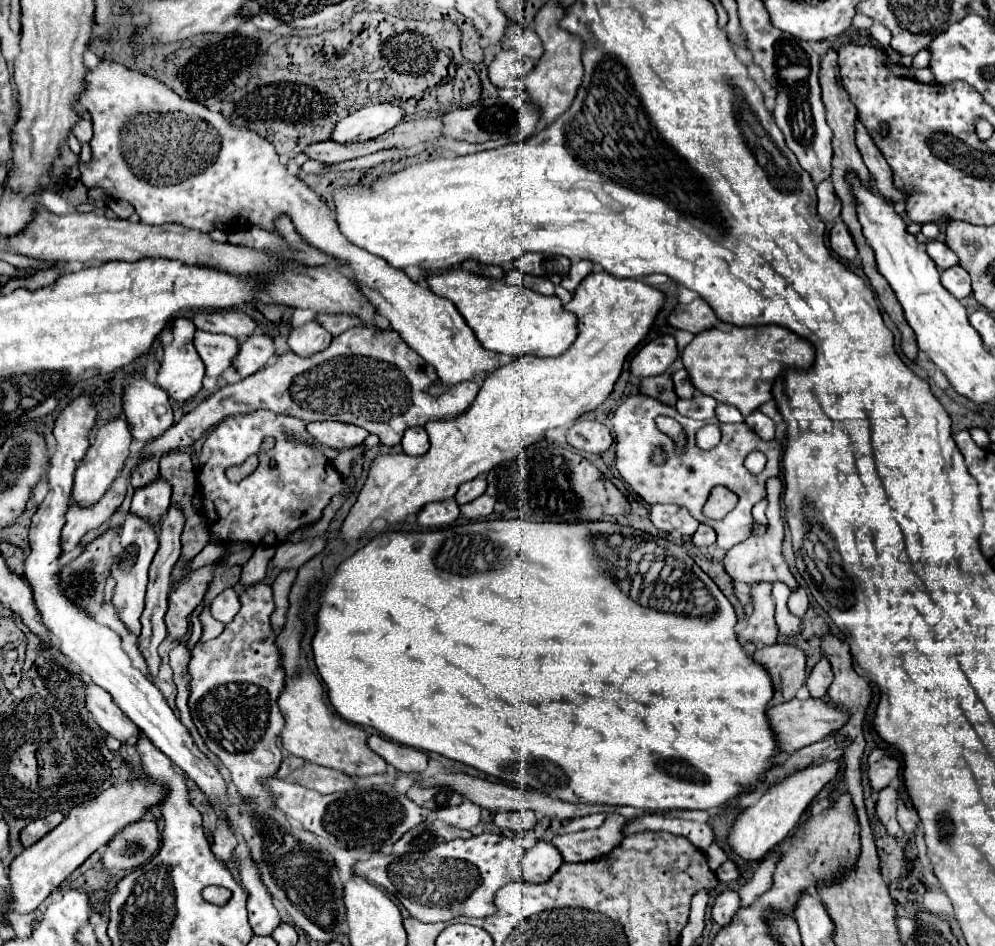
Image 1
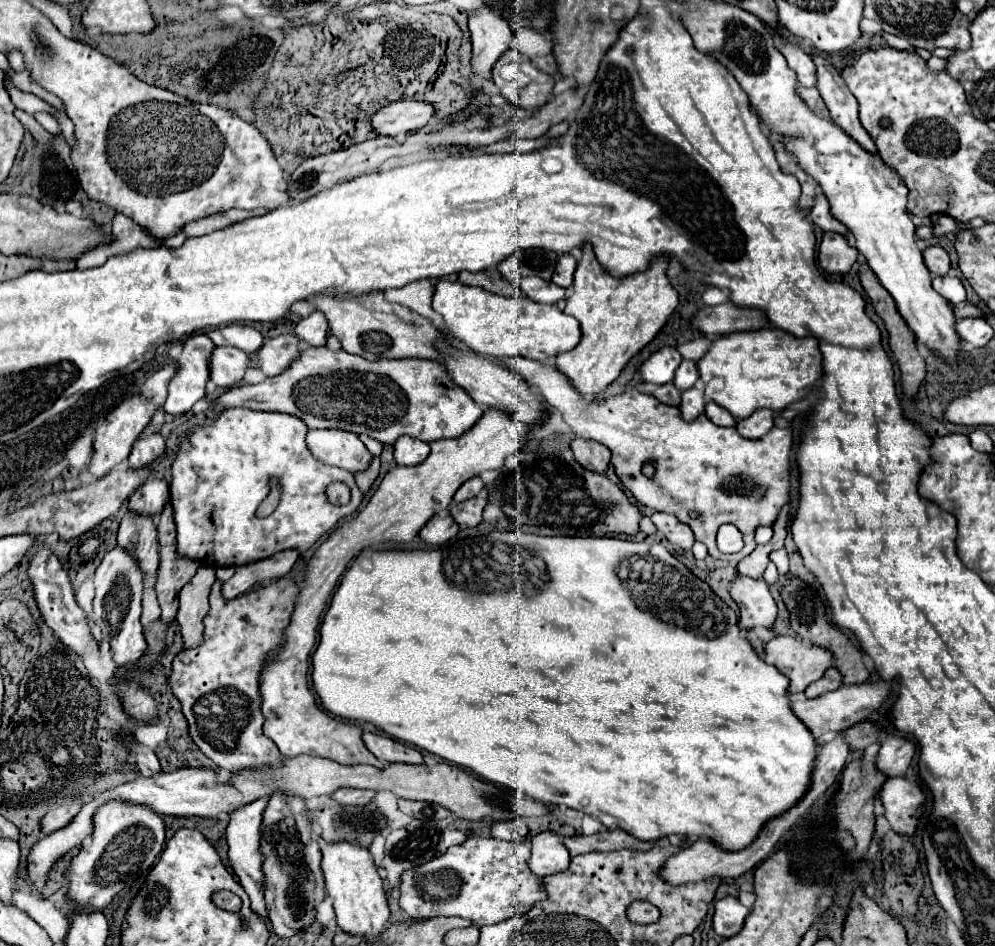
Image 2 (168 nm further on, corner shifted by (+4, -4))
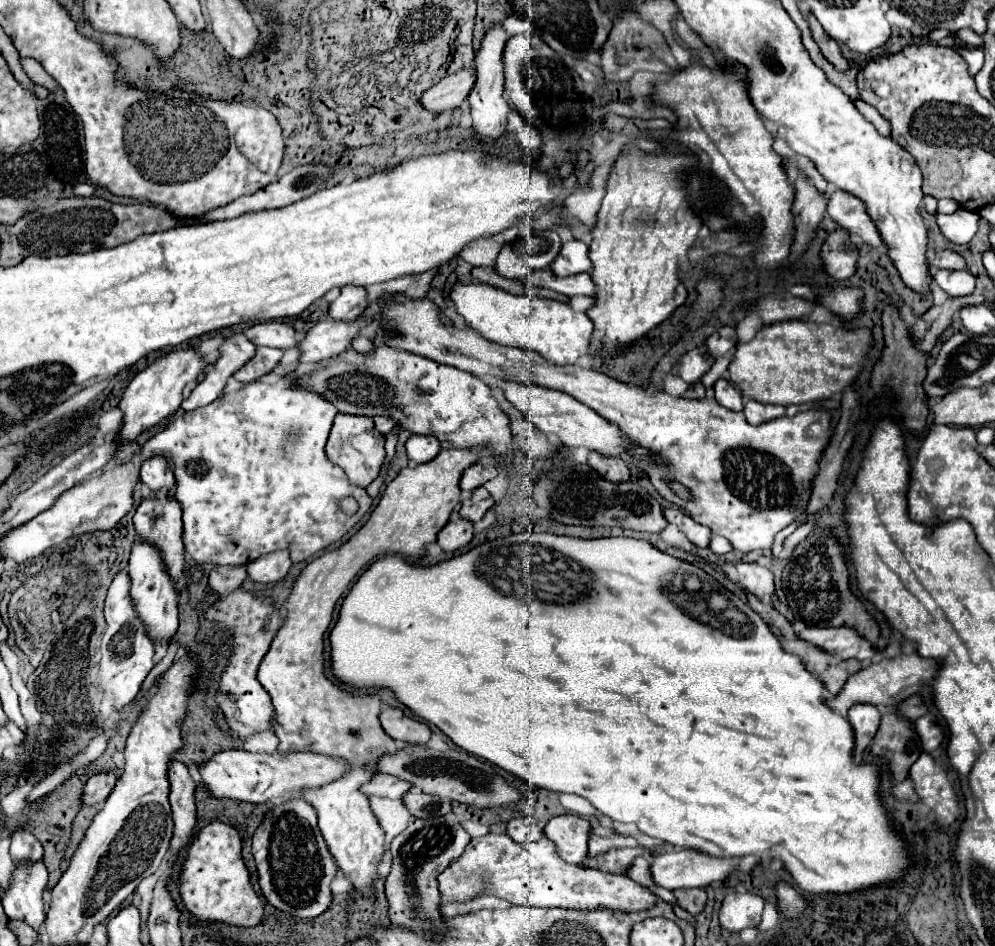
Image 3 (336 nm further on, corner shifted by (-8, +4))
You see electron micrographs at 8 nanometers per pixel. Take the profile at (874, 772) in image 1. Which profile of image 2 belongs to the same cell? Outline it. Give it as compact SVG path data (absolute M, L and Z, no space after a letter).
M888 736L880 746L876 762L880 768L884 768L884 772L888 772L888 776L900 776L912 764L914 754L916 744L912 740L902 736Z

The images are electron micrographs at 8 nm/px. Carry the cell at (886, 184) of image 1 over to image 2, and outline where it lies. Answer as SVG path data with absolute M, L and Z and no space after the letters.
M812 54L812 60L816 64L816 88L820 90L820 96L830 110L830 118L840 124L840 128L844 128L844 132L848 132L858 144L868 148L868 152L876 152L872 138L868 132L864 132L858 120L858 102L844 84L840 72L828 58L820 54Z

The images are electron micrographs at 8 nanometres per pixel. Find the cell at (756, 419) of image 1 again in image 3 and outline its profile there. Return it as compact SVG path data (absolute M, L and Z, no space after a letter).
M748 400L744 404L744 416L746 416L746 420L752 426L758 426L758 424L764 424L764 422L770 422L770 420L776 420L776 418L780 418L784 414L786 414L786 408L784 406L760 404L760 402L754 402L754 400Z

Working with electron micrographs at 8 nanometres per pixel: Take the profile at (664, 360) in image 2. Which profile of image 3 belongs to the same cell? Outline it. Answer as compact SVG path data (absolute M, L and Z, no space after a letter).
M700 346L700 348L694 348L686 354L680 356L678 360L678 376L688 382L688 384L694 384L700 380L700 376L714 364L714 360L706 354L706 348Z

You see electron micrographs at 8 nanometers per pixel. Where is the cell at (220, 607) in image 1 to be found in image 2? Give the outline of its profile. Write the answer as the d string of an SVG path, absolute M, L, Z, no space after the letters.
M284 550L270 558L264 558L264 560L246 564L246 566L238 566L234 576L228 582L224 582L222 592L230 600L230 598L236 598L236 596L252 590L254 584L260 584L266 580L278 580L290 572L290 568L294 566L296 560L298 560L296 550Z

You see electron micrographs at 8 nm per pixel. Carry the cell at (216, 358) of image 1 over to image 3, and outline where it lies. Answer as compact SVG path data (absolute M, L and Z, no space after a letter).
M258 346L256 348L256 356L252 360L248 360L248 364L244 364L244 368L240 368L240 372L236 372L234 378L240 380L240 382L244 382L244 384L254 382L260 376L268 374L278 364L280 358L282 358L282 350Z

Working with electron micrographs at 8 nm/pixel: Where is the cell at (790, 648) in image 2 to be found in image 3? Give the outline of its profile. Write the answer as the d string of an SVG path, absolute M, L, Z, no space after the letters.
M806 628L798 634L798 638L816 644L832 656L840 656L842 660L856 658L860 662L870 662L878 656L870 642L864 640L854 628Z

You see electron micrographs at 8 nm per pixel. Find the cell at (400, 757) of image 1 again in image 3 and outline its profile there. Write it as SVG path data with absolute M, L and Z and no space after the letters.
M384 706L382 714L380 714L380 724L382 724L384 732L396 742L424 746L430 740L428 724L404 716L402 710L398 710L398 708Z

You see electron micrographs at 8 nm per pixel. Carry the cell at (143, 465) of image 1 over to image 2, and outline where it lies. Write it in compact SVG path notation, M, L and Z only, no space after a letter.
M148 480L140 490L136 490L128 498L128 508L130 508L130 512L142 514L142 516L156 516L164 510L168 498L170 498L168 482Z

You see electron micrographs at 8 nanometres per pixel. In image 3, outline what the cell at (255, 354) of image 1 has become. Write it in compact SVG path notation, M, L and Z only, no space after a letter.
M368 318L354 320L350 324L336 320L322 320L314 324L302 342L298 342L300 362L302 364L318 364L332 356L338 356L346 348L350 348L350 340L368 324Z

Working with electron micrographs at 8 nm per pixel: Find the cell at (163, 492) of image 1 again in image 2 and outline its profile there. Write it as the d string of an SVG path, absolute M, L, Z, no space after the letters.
M128 512L118 530L118 544L138 560L142 574L156 574L158 570L158 538L156 524L150 516L136 516Z

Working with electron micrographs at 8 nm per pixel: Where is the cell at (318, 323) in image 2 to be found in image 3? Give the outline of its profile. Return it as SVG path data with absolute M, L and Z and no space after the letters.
M344 286L342 294L330 304L330 308L328 308L328 318L332 318L332 320L342 320L342 322L352 322L352 320L356 320L366 308L368 308L366 290L364 290L364 288L358 288L358 286Z

